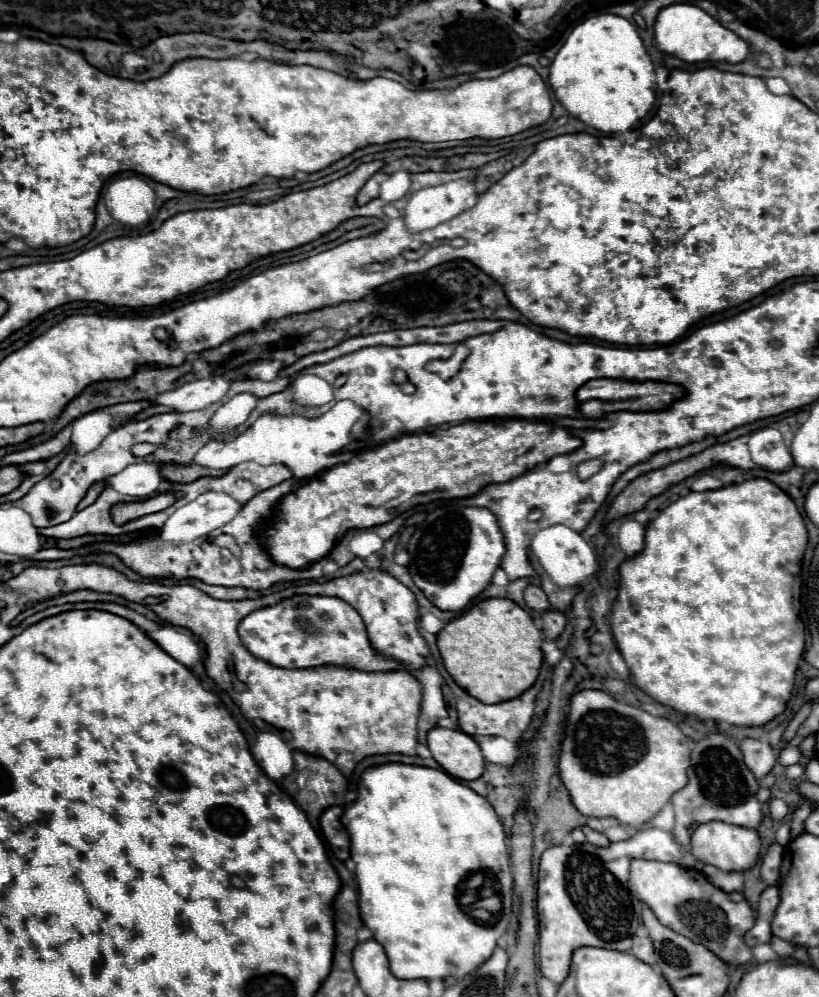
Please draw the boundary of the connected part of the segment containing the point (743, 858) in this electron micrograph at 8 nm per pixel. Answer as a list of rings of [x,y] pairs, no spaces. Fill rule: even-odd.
[[[711,821],[697,825],[691,835],[691,853],[703,865],[715,865],[721,871],[745,871],[757,863],[757,853],[761,847],[761,839],[755,829],[745,829],[737,825],[729,825],[723,821]]]

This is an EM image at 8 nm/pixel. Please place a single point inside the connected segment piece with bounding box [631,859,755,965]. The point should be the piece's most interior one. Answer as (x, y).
(683, 899)

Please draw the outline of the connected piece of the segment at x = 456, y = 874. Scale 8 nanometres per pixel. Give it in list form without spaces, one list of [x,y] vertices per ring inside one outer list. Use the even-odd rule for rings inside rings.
[[[385,763],[363,771],[357,799],[343,813],[343,825],[351,835],[351,857],[357,863],[355,877],[359,883],[361,919],[373,931],[375,939],[387,947],[391,971],[395,971],[399,979],[463,977],[475,971],[483,959],[491,957],[491,951],[497,947],[497,939],[509,927],[511,915],[511,907],[501,907],[499,885],[505,905],[509,905],[513,879],[509,875],[503,825],[485,797],[467,785],[457,783],[441,769]],[[477,909],[487,909],[491,917],[475,917]]]

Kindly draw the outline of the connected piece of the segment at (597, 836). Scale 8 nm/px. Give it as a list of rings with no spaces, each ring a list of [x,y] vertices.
[[[583,825],[583,827],[581,827],[581,831],[585,833],[585,837],[587,837],[587,841],[589,841],[589,843],[593,843],[593,845],[597,845],[597,847],[607,847],[609,839],[607,839],[603,833],[593,831],[593,829],[591,829],[591,827],[587,827],[587,825]]]

